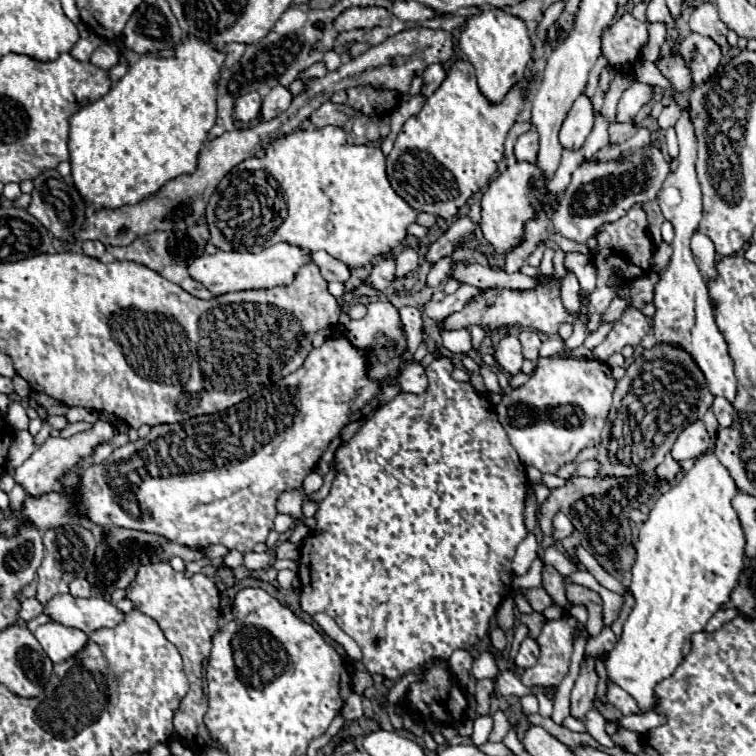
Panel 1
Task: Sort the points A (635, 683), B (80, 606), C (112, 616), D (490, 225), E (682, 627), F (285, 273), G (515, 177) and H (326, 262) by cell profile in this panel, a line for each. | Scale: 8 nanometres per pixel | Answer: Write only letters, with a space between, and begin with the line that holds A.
A E
B C
D G
F
H

